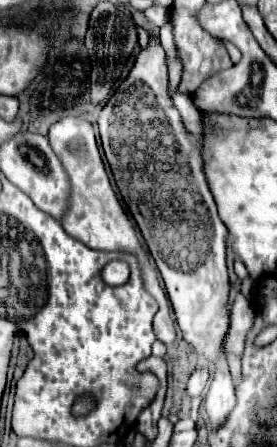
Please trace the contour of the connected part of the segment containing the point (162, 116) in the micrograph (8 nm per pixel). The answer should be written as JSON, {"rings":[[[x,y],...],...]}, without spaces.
{"rings":[[[149,38],[149,46],[141,48],[127,78],[121,86],[113,92],[99,114],[99,134],[105,150],[105,158],[111,166],[115,184],[127,204],[131,216],[135,218],[151,256],[163,276],[167,296],[177,316],[177,324],[183,332],[183,338],[209,362],[215,364],[213,380],[205,398],[205,410],[209,416],[211,430],[217,430],[235,408],[235,390],[231,384],[229,366],[223,358],[221,344],[229,328],[229,312],[227,312],[227,298],[229,298],[229,274],[225,264],[225,240],[227,228],[217,216],[217,206],[207,186],[203,174],[203,160],[201,160],[201,142],[185,130],[177,108],[167,90],[167,62],[165,50],[159,38]]]}

